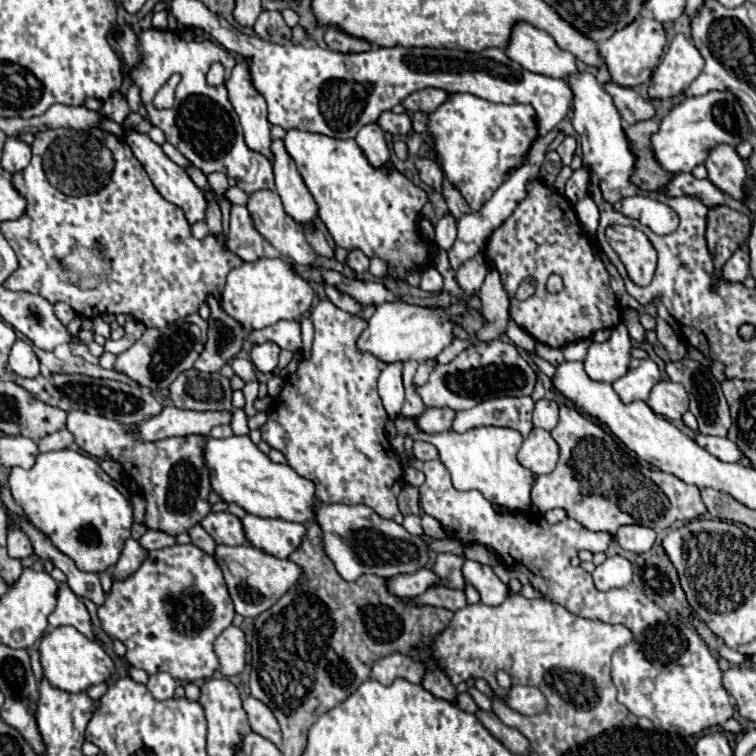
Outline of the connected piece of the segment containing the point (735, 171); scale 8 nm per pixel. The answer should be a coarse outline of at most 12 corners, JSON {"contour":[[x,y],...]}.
{"contour":[[716,146],[706,160],[708,180],[746,200],[746,166],[732,146]]}

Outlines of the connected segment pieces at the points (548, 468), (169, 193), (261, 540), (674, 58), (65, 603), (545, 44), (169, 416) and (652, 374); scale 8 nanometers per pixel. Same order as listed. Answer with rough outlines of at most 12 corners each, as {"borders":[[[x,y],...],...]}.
{"borders":[[[534,428],[518,452],[524,468],[548,474],[560,450],[548,430]],[[148,134],[124,140],[168,202],[190,224],[204,220],[204,192]],[[242,518],[250,544],[276,558],[296,552],[304,524]],[[678,34],[652,72],[650,100],[682,94],[704,60]],[[58,582],[50,626],[74,626],[94,638],[90,614],[66,582]],[[526,22],[514,26],[506,54],[552,78],[578,70],[570,52]],[[166,406],[138,426],[156,442],[204,434],[230,424],[232,412],[192,412]],[[650,358],[632,360],[612,388],[622,402],[648,400],[660,382]]]}

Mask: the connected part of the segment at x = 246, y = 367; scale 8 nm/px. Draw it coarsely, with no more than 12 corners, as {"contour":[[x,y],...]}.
{"contour":[[232,360],[236,376],[244,382],[258,380],[250,360]]}

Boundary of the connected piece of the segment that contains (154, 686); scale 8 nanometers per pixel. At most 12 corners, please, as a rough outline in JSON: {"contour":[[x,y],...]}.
{"contour":[[166,672],[148,680],[148,690],[156,700],[174,696],[176,680]]}

